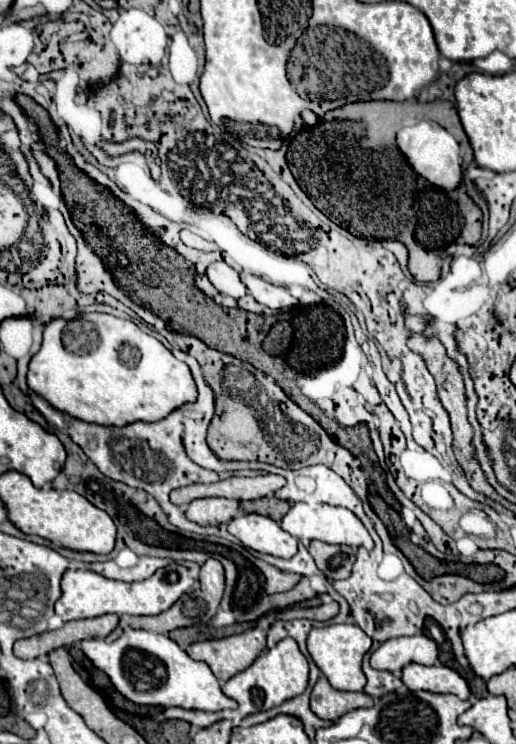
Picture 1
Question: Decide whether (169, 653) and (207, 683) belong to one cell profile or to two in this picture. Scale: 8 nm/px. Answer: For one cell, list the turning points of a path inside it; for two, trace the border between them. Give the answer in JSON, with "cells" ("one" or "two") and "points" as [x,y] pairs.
{"cells":"one","points":[[187,677]]}

